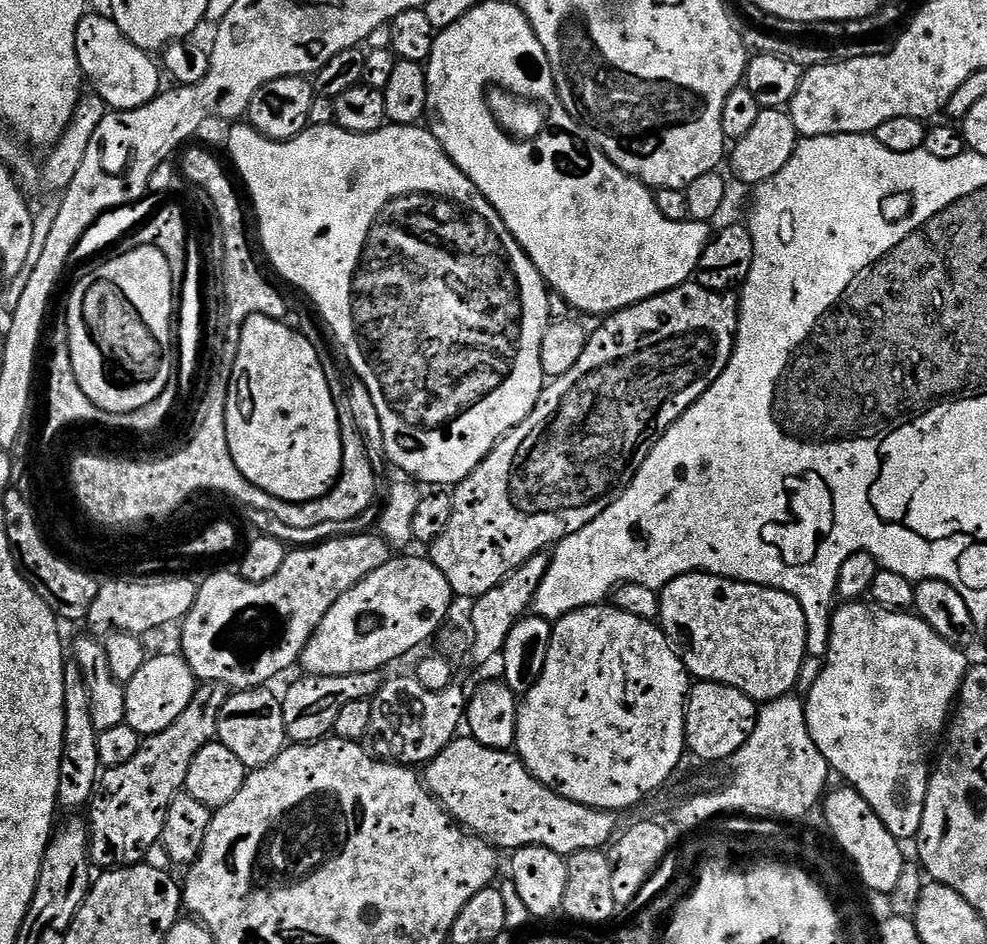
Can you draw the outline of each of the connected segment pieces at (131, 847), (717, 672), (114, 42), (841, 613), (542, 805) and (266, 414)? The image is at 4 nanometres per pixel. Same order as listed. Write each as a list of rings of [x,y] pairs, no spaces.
[[[204,682],[197,687],[190,706],[166,730],[147,737],[138,754],[126,766],[114,766],[101,771],[96,790],[92,793],[90,809],[92,820],[88,824],[90,843],[88,854],[97,869],[111,870],[117,866],[138,864],[153,847],[159,845],[164,810],[186,782],[190,762],[202,746],[216,740],[216,723],[222,706],[227,702],[230,689],[224,684]]]
[[[688,572],[664,585],[658,595],[659,627],[680,653],[689,677],[736,688],[754,702],[776,700],[793,691],[808,652],[810,625],[806,622],[804,607],[790,594],[777,588],[763,588],[760,584],[711,576],[709,572]]]
[[[86,14],[78,22],[76,53],[80,70],[85,81],[92,83],[91,91],[104,99],[109,109],[129,112],[146,106],[155,100],[162,91],[160,85],[161,69],[149,53],[143,52],[112,21],[111,15],[92,16]]]
[[[844,602],[839,605],[841,608],[831,613],[828,628],[828,653],[824,656],[824,665],[816,676],[816,681],[808,688],[808,697],[803,697],[804,718],[810,732],[810,738],[818,746],[818,750],[826,758],[829,769],[840,776],[845,776],[847,783],[855,788],[863,800],[867,802],[878,814],[890,831],[895,840],[907,842],[915,841],[920,835],[922,826],[922,814],[924,813],[924,799],[928,793],[928,777],[930,775],[930,760],[928,764],[928,751],[936,739],[939,741],[945,735],[946,725],[950,720],[950,713],[954,708],[954,701],[957,699],[961,684],[964,683],[964,676],[968,673],[970,661],[963,656],[957,645],[951,644],[946,638],[942,638],[933,630],[928,623],[920,616],[908,610],[897,610],[895,608],[883,608],[881,604],[871,602]]]
[[[473,738],[465,739],[451,740],[433,760],[428,761],[422,772],[422,780],[428,791],[439,800],[445,812],[459,827],[474,836],[479,836],[481,840],[488,841],[500,850],[542,846],[554,850],[565,858],[582,850],[603,849],[613,839],[612,827],[617,820],[613,813],[582,806],[578,802],[570,802],[570,798],[562,798],[554,790],[535,780],[528,773],[519,756],[511,751],[503,748],[488,748]]]
[[[251,316],[246,318],[246,322],[240,328],[240,344],[236,348],[236,361],[232,364],[232,381],[228,387],[228,405],[225,414],[226,438],[230,446],[230,454],[234,458],[234,466],[238,466],[241,474],[254,486],[258,486],[258,490],[270,494],[275,500],[284,500],[288,504],[305,504],[327,496],[332,485],[340,479],[344,467],[344,451],[338,426],[338,410],[334,406],[322,362],[318,362],[318,350],[304,337],[303,331],[296,329],[295,332],[290,325],[284,323],[288,322],[271,316]]]

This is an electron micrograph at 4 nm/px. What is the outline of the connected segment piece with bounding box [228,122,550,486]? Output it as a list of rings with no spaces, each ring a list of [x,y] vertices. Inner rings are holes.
[[[247,122],[237,123],[229,128],[232,129],[228,132],[228,152],[232,155],[232,160],[236,163],[236,168],[240,171],[240,176],[244,179],[244,184],[248,187],[249,194],[252,195],[252,204],[256,207],[256,216],[260,219],[260,244],[264,247],[264,252],[268,256],[274,255],[275,252],[280,252],[281,258],[284,259],[284,265],[280,268],[281,274],[294,287],[301,288],[312,299],[313,306],[320,311],[321,317],[319,316],[319,319],[321,321],[324,319],[328,323],[328,328],[336,335],[336,340],[340,343],[340,348],[344,351],[344,356],[348,359],[349,366],[360,375],[361,382],[368,388],[368,396],[372,399],[373,406],[376,407],[376,416],[380,419],[381,430],[384,431],[384,452],[388,455],[389,462],[394,467],[401,468],[404,471],[401,473],[405,477],[411,478],[421,485],[448,486],[444,484],[449,484],[449,486],[455,486],[461,484],[491,454],[492,447],[512,428],[518,428],[522,421],[532,413],[540,397],[540,392],[546,383],[542,362],[540,361],[540,347],[542,346],[542,338],[546,334],[550,323],[550,315],[548,316],[548,296],[550,297],[550,292],[541,278],[539,270],[532,265],[532,260],[529,256],[520,249],[518,241],[510,234],[510,230],[504,225],[500,215],[492,208],[491,200],[487,200],[476,189],[474,182],[470,182],[467,174],[444,153],[438,138],[434,138],[434,134],[429,132],[427,127],[415,124],[388,124],[383,128],[379,128],[377,132],[348,132],[335,123],[329,122],[329,124],[320,124],[317,128],[309,126],[298,133],[293,140],[269,140],[268,137],[262,135],[261,132],[257,132]]]

